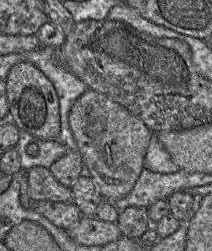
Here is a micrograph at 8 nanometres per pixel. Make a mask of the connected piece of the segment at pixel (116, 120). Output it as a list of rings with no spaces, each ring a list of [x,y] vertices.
[[[92,89],[75,100],[68,120],[84,170],[102,198],[115,203],[126,196],[144,168],[143,160],[153,132],[125,107]]]

